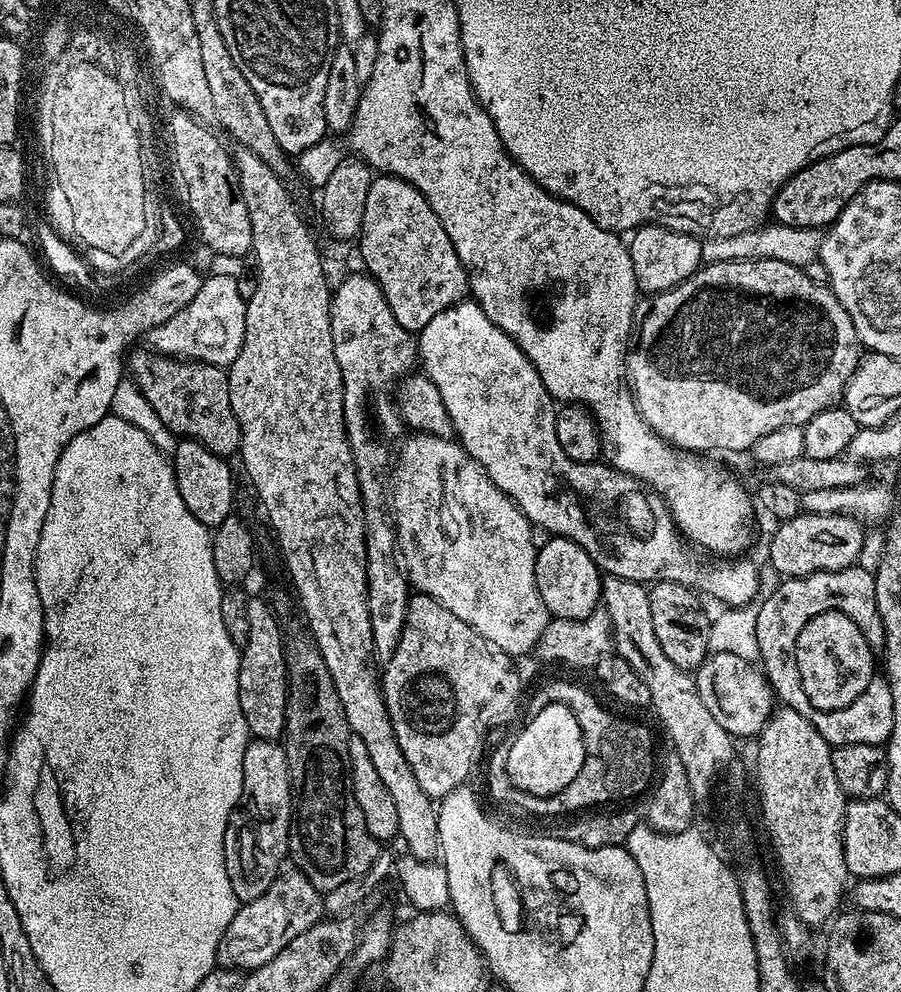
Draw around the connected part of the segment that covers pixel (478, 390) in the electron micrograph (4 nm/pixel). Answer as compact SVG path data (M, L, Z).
M461 302L452 308L442 310L434 318L430 318L430 322L419 332L418 360L421 365L424 363L423 375L428 376L430 382L434 382L434 386L438 386L438 394L442 394L446 414L450 414L450 422L454 426L459 443L467 450L468 455L483 468L485 474L518 505L520 513L528 519L528 523L537 529L539 527L545 528L552 536L564 536L568 540L574 541L578 546L582 546L582 550L586 550L586 554L590 554L590 558L598 569L606 570L607 575L610 576L620 576L620 514L630 514L630 500L645 500L649 493L631 478L618 478L617 473L603 463L579 464L566 458L566 454L562 454L562 446L558 446L558 437L554 434L554 418L556 417L554 397L546 390L542 378L536 373L535 366L528 361L523 350L497 324L490 322L490 318L486 318L486 314L479 304Z

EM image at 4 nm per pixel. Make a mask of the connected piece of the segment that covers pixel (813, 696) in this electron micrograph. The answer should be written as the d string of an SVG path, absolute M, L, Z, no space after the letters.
M822 611L804 620L795 638L794 646L790 648L793 669L799 678L799 684L816 711L829 712L832 709L842 709L862 692L867 682L873 679L874 672L870 670L869 645L863 632L858 630L854 622L841 611Z

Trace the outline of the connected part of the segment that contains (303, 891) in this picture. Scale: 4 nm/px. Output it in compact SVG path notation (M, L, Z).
M299 872L277 877L267 890L255 899L245 901L236 909L236 914L223 932L216 947L217 963L223 967L235 968L246 972L260 968L276 957L298 934L304 933L310 926L319 923L323 915L323 897L316 887Z

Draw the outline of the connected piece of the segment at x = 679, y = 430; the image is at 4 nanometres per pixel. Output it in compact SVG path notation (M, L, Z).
M727 260L726 262L718 262L717 264L704 264L693 276L686 278L686 282L674 286L669 292L655 293L651 297L651 300L652 305L649 306L648 313L641 320L639 317L638 327L634 332L634 339L631 341L630 347L626 352L626 384L631 391L632 399L636 401L636 409L640 411L641 418L656 431L657 436L662 437L669 444L677 446L682 450L708 450L704 448L744 448L744 450L748 450L751 449L753 442L758 437L766 434L766 430L772 430L778 426L786 426L787 424L803 426L814 414L833 407L843 397L844 387L850 378L850 374L860 364L862 345L856 336L854 322L850 322L850 314L846 314L846 310L838 302L838 298L833 294L831 287L810 282L810 278L806 278L803 268L796 268L793 264L778 262L777 260Z

